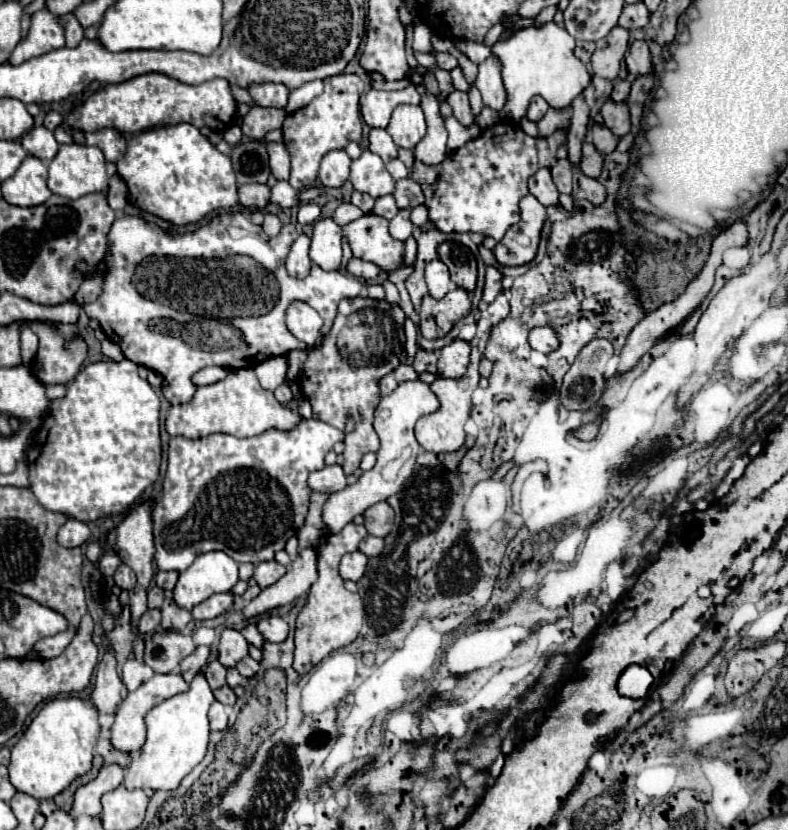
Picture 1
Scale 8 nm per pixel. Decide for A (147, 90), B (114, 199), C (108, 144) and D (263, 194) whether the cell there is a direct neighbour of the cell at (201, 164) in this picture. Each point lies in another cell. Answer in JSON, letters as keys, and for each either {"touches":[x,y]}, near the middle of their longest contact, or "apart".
{"A":{"touches":[168,125]},"B":{"touches":[125,184]},"C":{"touches":[124,152]},"D":{"touches":[238,196]}}

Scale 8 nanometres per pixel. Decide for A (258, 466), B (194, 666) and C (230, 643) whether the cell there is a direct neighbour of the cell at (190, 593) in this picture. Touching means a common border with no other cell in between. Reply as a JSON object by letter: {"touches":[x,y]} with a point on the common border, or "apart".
{"A":{"touches":[209,551]},"B":"apart","C":"apart"}

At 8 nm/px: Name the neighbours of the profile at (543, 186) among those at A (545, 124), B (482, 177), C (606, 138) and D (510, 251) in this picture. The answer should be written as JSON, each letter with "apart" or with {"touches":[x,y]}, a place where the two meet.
{"A":"apart","B":{"touches":[532,174]},"C":"apart","D":{"touches":[537,200]}}

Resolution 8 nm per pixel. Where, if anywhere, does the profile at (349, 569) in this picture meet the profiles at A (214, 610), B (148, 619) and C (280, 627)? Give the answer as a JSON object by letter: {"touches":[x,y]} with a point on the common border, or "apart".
{"A":"apart","B":"apart","C":"apart"}

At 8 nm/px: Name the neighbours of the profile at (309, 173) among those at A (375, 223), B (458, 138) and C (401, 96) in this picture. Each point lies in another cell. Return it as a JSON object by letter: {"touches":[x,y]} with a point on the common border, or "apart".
{"A":"apart","B":"apart","C":{"touches":[359,105]}}

